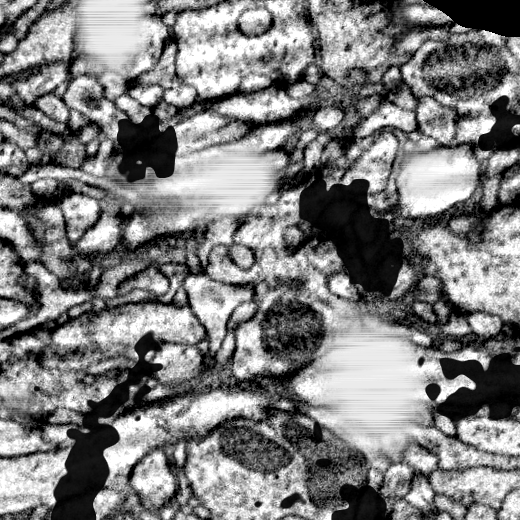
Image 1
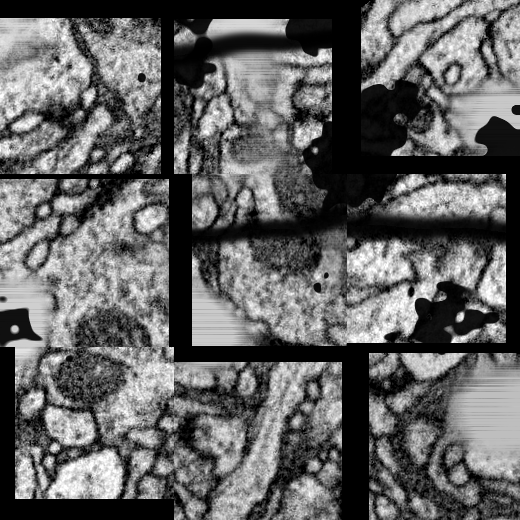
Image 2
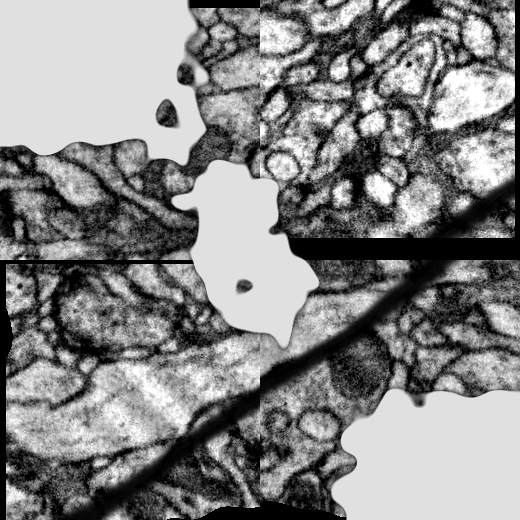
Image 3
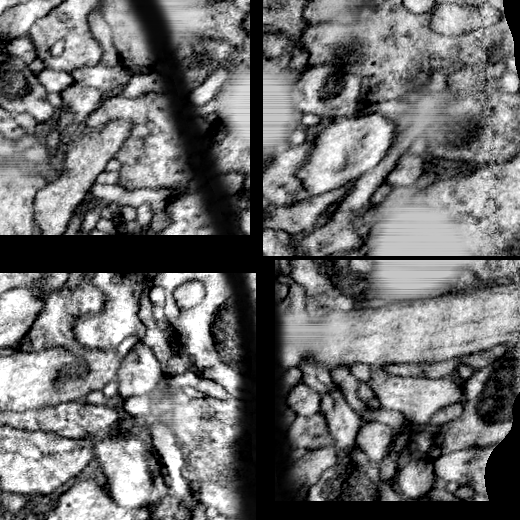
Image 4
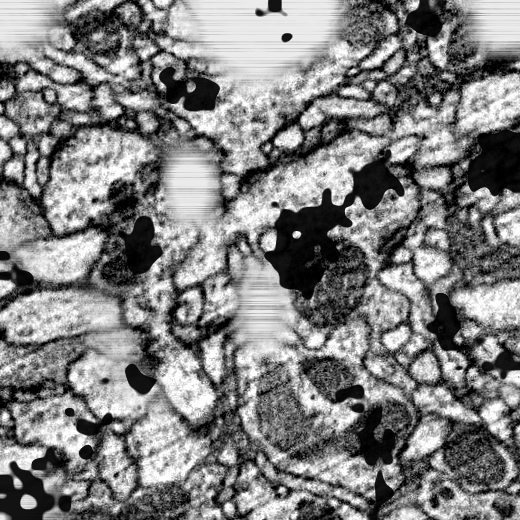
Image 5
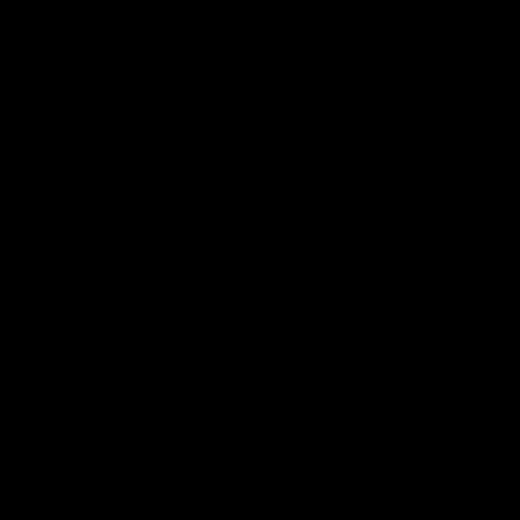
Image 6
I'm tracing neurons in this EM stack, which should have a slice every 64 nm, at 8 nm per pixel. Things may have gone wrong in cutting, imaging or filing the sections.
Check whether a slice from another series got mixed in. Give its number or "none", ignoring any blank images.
none

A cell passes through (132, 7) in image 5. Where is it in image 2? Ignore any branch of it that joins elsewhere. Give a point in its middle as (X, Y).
(418, 76)

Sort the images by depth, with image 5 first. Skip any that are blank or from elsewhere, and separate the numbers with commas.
5, 4, 2, 1, 3

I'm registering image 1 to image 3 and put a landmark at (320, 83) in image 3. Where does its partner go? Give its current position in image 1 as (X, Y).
(281, 174)

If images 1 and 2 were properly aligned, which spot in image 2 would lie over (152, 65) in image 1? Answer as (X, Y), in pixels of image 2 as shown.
(474, 76)

